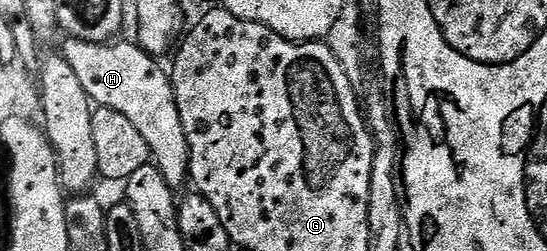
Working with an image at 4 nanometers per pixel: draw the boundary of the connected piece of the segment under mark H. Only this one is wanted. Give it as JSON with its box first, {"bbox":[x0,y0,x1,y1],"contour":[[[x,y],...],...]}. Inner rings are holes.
{"bbox":[62,39,189,191],"contour":[[[75,39],[65,40],[64,49],[62,49],[62,55],[66,59],[66,63],[70,63],[70,67],[74,70],[74,75],[78,75],[78,79],[82,83],[82,88],[86,90],[86,95],[91,97],[93,102],[101,109],[109,109],[110,111],[118,111],[121,115],[126,115],[126,119],[130,119],[130,123],[134,123],[134,128],[142,134],[142,139],[146,139],[146,147],[148,148],[151,160],[160,169],[161,175],[166,179],[166,183],[173,191],[180,191],[183,187],[184,181],[186,185],[186,178],[189,176],[188,172],[188,140],[186,139],[186,131],[182,127],[182,115],[178,111],[178,103],[176,102],[176,96],[174,95],[174,87],[172,86],[172,79],[167,68],[164,69],[159,65],[157,58],[153,54],[147,53],[145,49],[138,43],[132,45],[125,39],[116,39],[111,43],[105,43],[99,45],[98,43],[86,43],[85,41],[77,41]]]}

